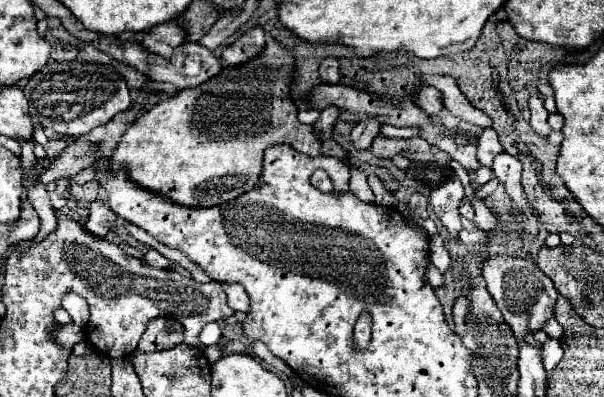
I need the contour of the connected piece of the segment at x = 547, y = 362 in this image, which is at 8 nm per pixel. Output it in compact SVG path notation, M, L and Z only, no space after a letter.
M549 340L543 346L543 366L547 370L547 378L551 376L551 370L557 366L557 362L563 358L563 348L557 340Z

